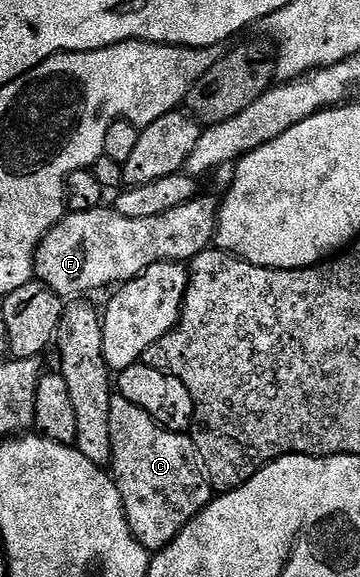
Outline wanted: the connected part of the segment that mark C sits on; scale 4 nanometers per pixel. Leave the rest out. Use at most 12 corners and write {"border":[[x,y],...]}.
{"border":[[111,396],[109,468],[161,551],[212,500],[193,436]]}

